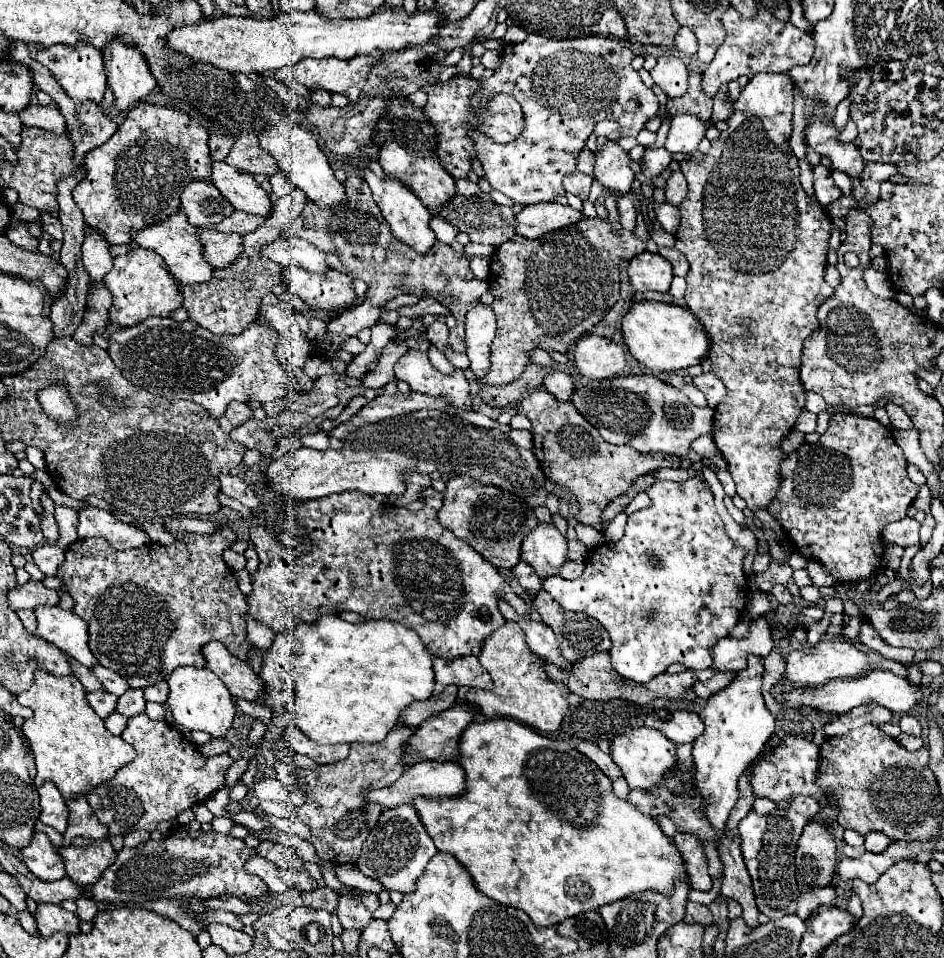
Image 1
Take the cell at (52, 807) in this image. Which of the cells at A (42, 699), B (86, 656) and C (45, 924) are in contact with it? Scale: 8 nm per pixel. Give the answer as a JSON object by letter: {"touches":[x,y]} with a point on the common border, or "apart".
{"A":{"touches":[55,786]},"B":"apart","C":"apart"}

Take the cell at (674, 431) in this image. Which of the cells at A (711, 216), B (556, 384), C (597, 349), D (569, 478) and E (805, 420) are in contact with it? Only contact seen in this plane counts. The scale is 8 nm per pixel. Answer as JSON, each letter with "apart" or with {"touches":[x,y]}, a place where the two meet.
{"A":{"touches":[712,420]},"B":{"touches":[571,393]},"C":{"touches":[602,378]},"D":{"touches":[618,444]},"E":"apart"}

